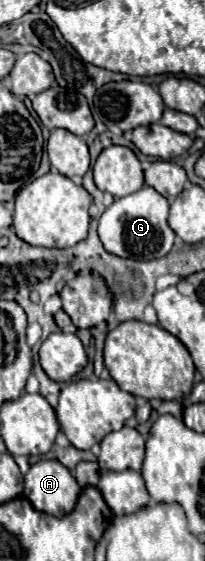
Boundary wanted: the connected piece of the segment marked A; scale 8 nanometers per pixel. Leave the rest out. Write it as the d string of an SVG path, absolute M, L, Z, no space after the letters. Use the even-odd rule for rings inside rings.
M40 459L30 465L24 475L24 497L34 509L50 513L54 517L68 515L80 495L80 485L60 461Z

